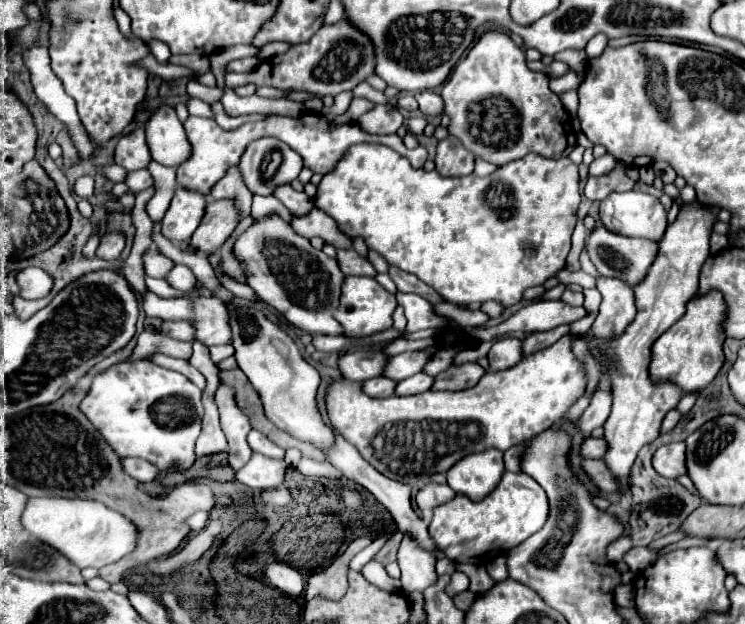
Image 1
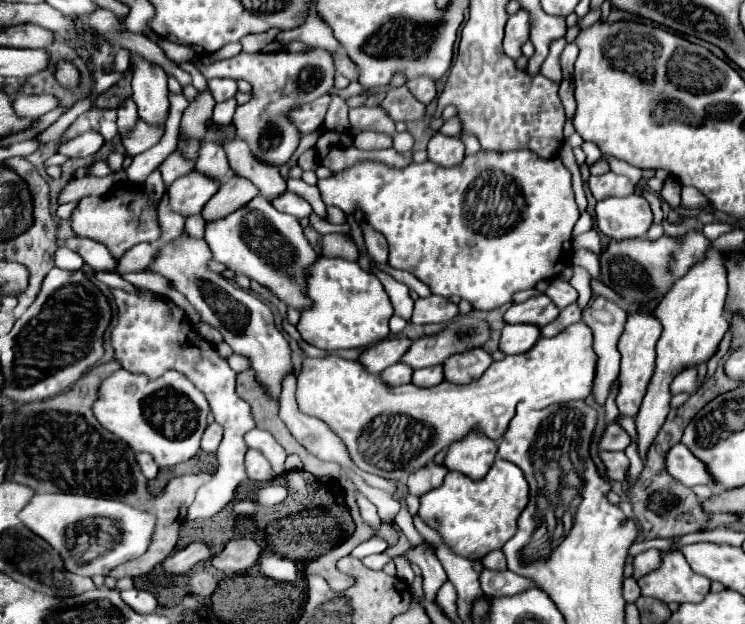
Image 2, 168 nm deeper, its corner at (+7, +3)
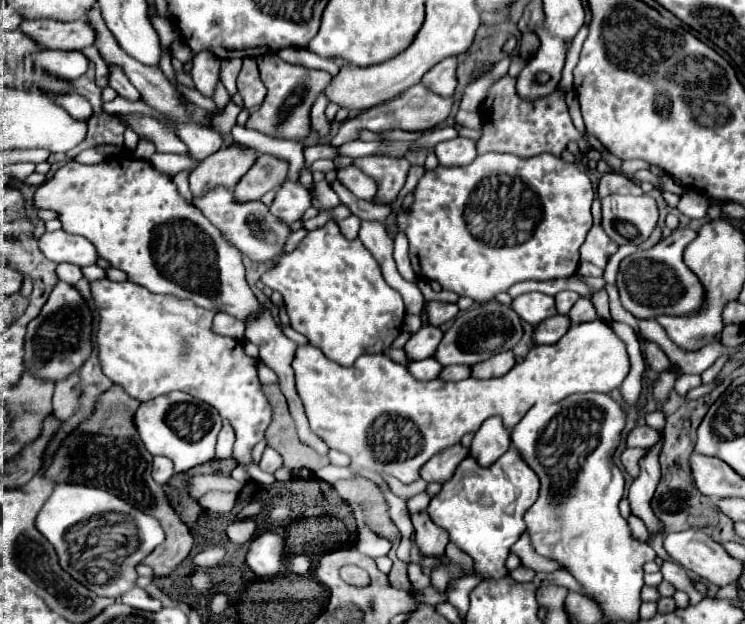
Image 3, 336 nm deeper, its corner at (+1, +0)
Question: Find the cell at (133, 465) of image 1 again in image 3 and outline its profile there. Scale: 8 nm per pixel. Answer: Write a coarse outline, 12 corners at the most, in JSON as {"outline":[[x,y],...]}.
{"outline":[[167,457],[153,459],[153,479],[165,485],[175,469]]}

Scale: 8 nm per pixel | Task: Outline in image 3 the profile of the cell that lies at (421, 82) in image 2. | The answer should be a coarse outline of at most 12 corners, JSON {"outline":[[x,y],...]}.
{"outline":[[447,57],[423,75],[421,83],[449,97],[457,87],[457,57]]}

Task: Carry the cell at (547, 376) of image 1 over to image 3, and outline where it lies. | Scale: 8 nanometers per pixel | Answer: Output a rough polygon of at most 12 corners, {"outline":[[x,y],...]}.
{"outline":[[601,319],[507,375],[415,379],[385,353],[341,367],[299,345],[311,431],[413,483],[489,417],[611,393],[625,343]]}

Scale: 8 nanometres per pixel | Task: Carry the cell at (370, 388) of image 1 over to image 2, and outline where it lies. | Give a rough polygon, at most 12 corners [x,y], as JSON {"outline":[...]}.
{"outline":[[393,364],[381,372],[389,386],[411,382],[413,370],[407,364]]}

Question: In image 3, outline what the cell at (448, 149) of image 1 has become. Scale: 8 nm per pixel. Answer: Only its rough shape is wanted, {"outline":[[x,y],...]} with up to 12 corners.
{"outline":[[467,137],[433,147],[439,165],[469,165],[475,141]]}

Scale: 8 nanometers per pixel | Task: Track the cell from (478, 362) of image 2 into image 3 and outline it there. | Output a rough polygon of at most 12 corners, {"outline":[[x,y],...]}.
{"outline":[[513,351],[473,365],[473,377],[501,377],[515,365]]}

